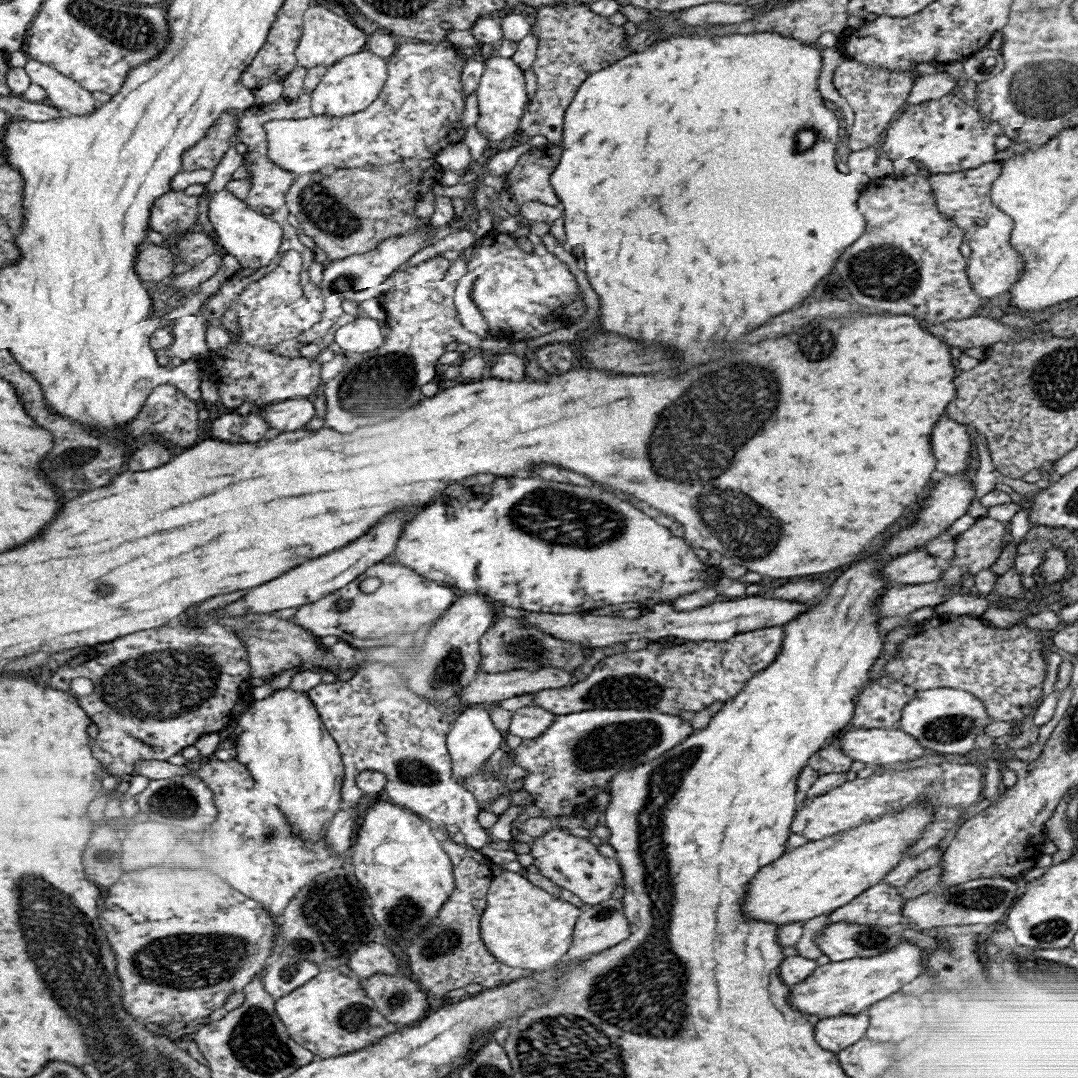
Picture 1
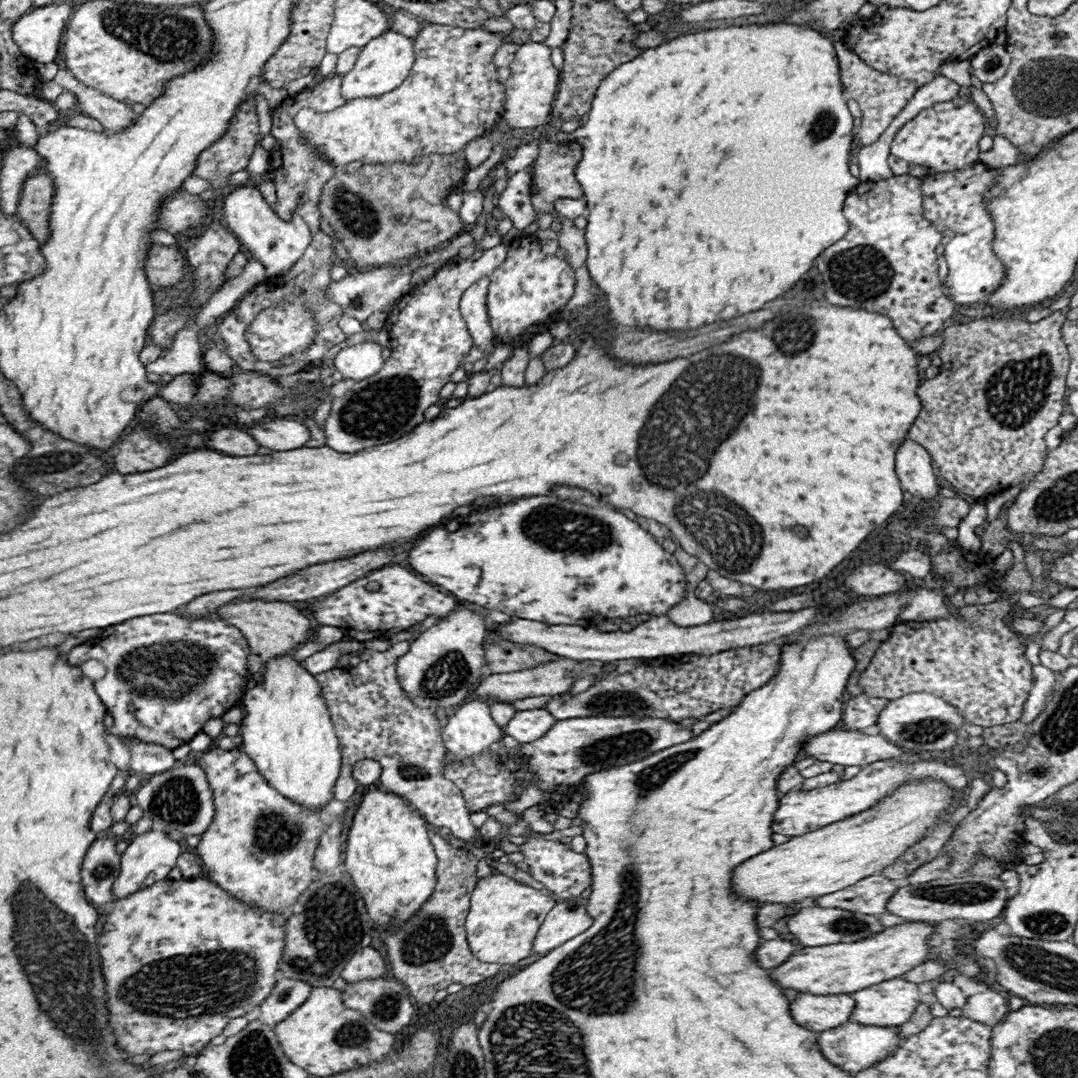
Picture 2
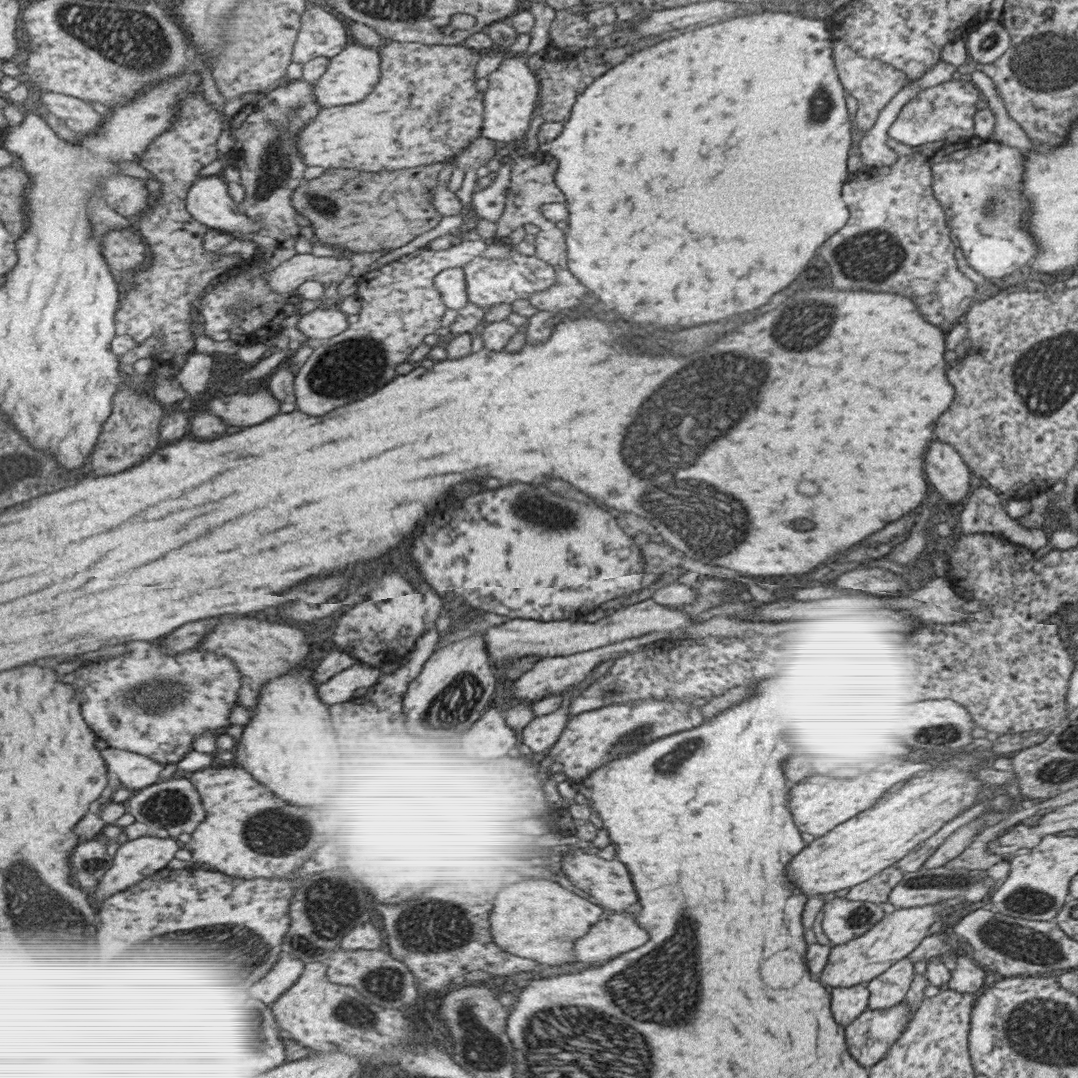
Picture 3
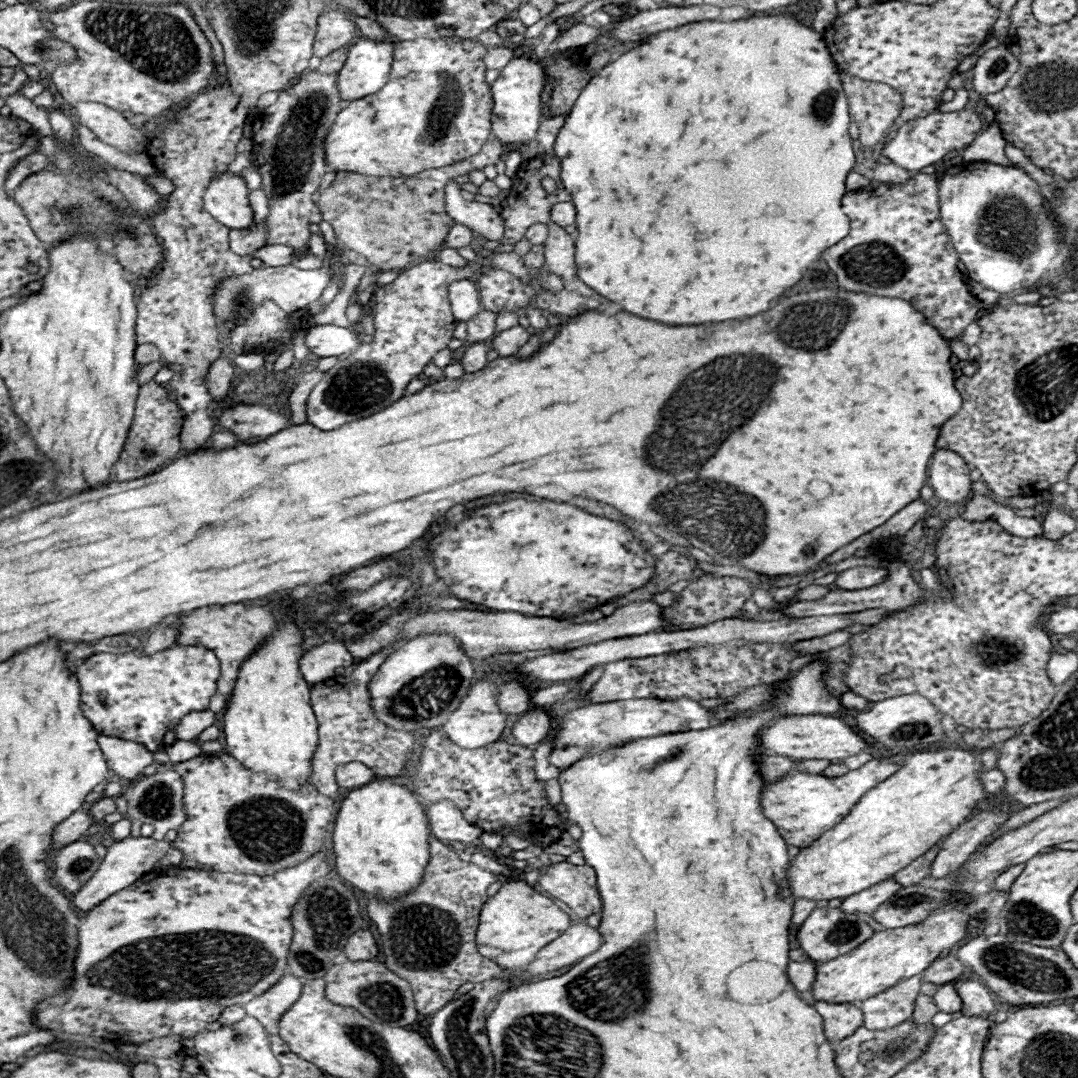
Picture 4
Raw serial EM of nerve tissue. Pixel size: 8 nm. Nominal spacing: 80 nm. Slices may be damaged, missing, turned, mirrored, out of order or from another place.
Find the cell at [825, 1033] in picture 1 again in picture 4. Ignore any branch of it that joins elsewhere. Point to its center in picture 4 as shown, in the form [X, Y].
[839, 1020]

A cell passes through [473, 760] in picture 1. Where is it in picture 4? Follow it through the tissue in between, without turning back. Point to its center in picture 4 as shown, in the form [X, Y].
[477, 722]

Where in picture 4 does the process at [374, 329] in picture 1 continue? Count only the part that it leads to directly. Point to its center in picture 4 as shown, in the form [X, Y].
[326, 341]

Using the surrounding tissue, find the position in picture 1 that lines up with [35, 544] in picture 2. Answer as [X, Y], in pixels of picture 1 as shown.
[36, 555]

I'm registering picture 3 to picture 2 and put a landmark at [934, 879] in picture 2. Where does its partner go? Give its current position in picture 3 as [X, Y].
[935, 868]

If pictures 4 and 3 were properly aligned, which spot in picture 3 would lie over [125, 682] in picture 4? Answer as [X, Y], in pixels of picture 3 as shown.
[130, 691]

